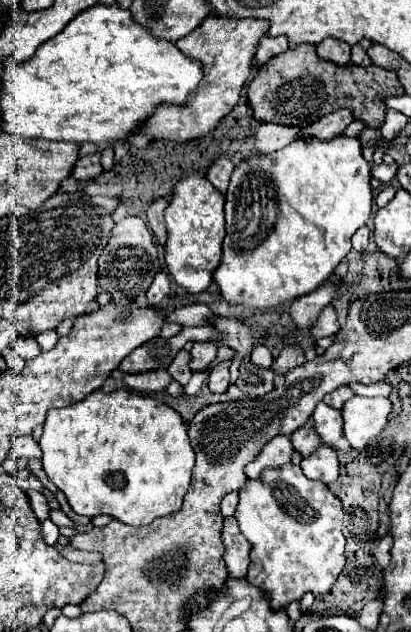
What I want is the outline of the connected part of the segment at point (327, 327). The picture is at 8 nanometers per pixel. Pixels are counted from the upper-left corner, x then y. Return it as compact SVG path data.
M332 305L332 307L322 309L318 321L314 323L314 327L312 327L310 331L312 331L312 335L318 339L318 337L330 337L330 335L334 335L338 329L340 329L340 323L338 323L338 315L336 315L334 305Z

